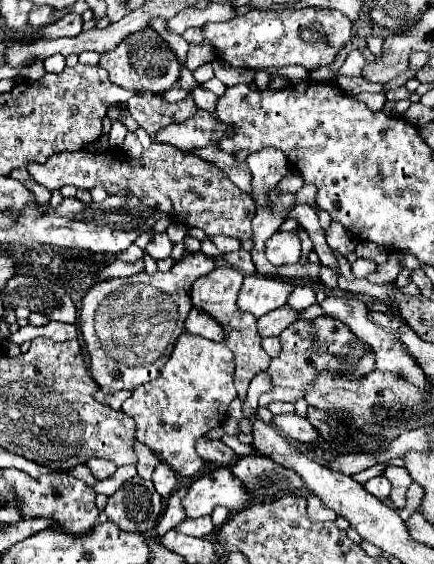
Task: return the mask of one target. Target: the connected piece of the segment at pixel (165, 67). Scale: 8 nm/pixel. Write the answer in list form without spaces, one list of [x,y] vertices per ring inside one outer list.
[[[150,26],[146,30],[140,30],[138,34],[130,34],[126,42],[120,42],[114,50],[104,52],[98,62],[106,72],[110,82],[114,82],[120,88],[134,90],[134,92],[152,92],[152,94],[164,94],[170,90],[178,78],[180,78],[180,62],[172,48],[160,40],[156,30]]]

